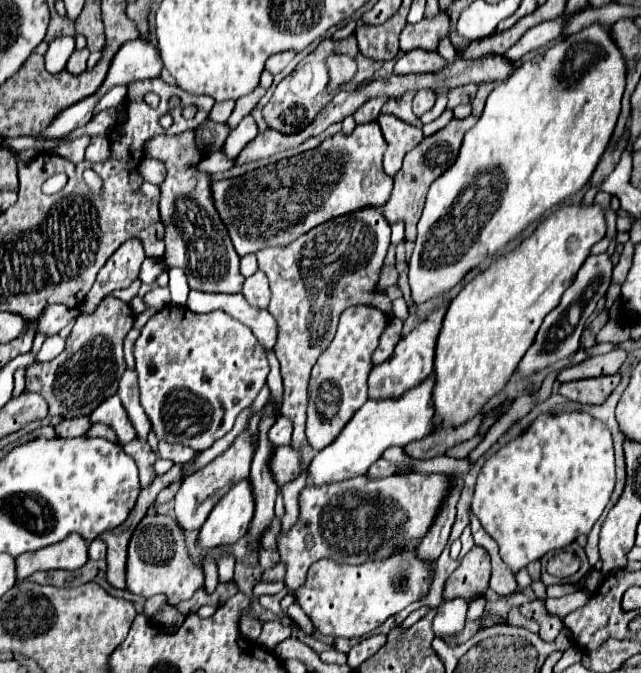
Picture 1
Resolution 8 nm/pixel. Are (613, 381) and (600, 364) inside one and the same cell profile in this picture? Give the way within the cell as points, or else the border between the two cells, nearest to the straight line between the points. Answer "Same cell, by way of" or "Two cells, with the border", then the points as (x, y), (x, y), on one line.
Two cells, with the border (557, 385), (563, 383), (570, 383), (571, 381), (578, 381), (581, 379), (585, 380), (593, 377), (600, 377), (603, 375), (612, 375), (620, 372)

